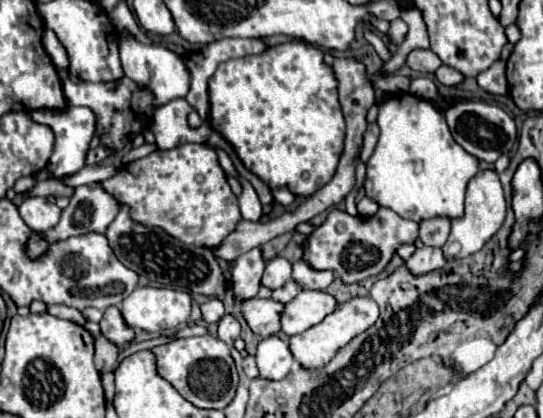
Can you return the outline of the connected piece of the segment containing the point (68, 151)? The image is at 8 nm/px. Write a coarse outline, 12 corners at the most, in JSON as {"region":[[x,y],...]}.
{"region":[[89,107],[31,111],[55,149],[45,167],[71,177],[85,165],[97,117]]}

